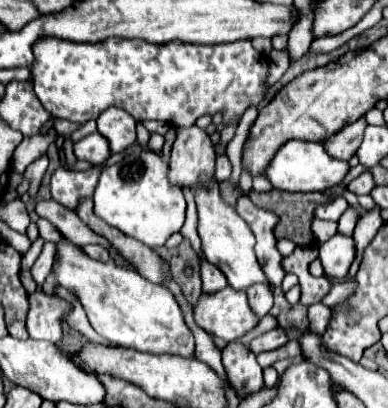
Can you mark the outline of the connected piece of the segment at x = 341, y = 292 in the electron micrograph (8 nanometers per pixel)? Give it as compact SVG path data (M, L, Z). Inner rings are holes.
M354 279L352 281L348 281L348 283L342 283L342 285L332 285L332 289L328 291L328 295L320 301L320 303L324 303L324 305L328 305L328 307L334 307L334 305L340 305L340 303L344 303L352 293L354 293L354 289L356 289L356 283L354 283Z

